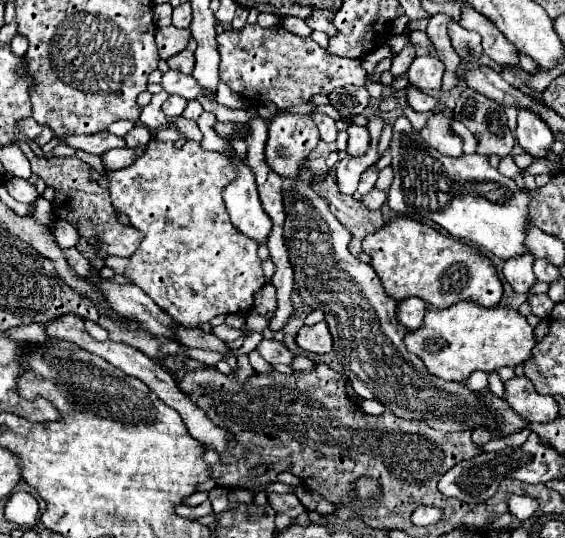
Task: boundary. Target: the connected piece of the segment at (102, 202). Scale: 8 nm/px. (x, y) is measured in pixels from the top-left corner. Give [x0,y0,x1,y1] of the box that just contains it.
[18,141,142,260]

